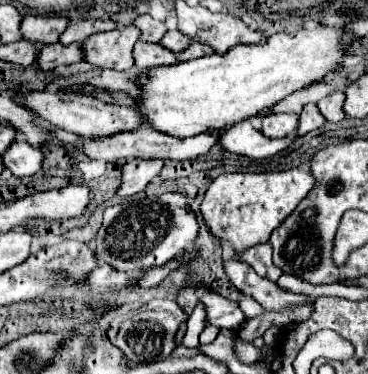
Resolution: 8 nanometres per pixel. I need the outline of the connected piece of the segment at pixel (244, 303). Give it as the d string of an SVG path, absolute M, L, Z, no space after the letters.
M236 293L236 301L240 303L240 307L242 307L242 311L246 313L248 319L252 319L254 315L260 315L260 313L264 311L262 305L258 305L252 297L248 297L248 295L244 295L244 293Z

